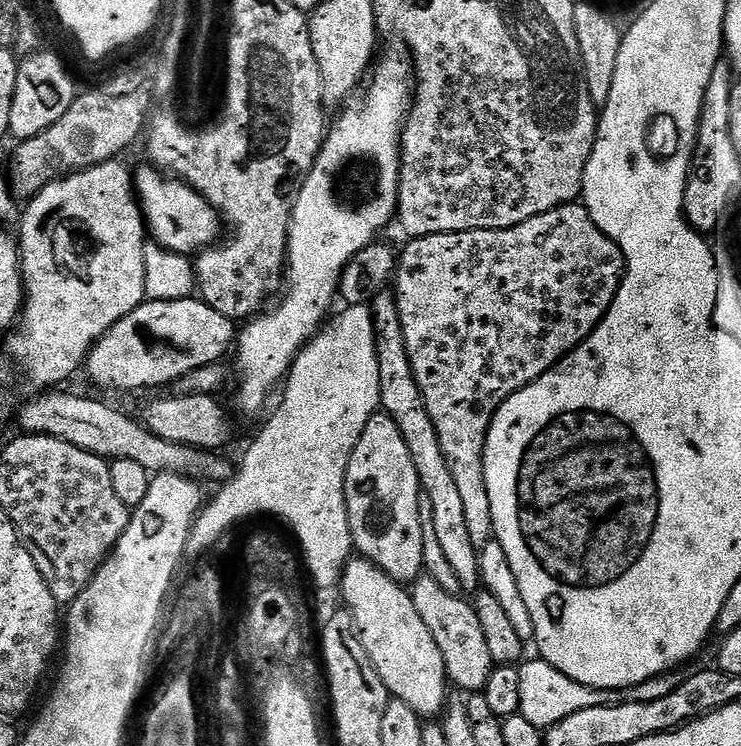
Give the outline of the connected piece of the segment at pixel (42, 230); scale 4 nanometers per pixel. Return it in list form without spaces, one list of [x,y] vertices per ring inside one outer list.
[[[119,159],[62,176],[27,201],[18,225],[24,275],[22,325],[8,340],[8,360],[28,394],[59,389],[85,367],[92,347],[146,297],[146,221],[134,191],[134,176]]]

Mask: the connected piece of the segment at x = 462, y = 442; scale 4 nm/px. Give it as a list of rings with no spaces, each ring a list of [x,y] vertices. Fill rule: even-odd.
[[[580,202],[563,204],[560,208],[550,210],[546,214],[538,214],[513,228],[443,232],[433,236],[417,236],[409,239],[407,243],[404,253],[402,251],[399,253],[394,273],[394,295],[402,322],[402,338],[406,342],[406,354],[410,360],[414,378],[418,382],[418,390],[422,394],[430,422],[438,436],[438,446],[442,448],[442,454],[450,466],[450,474],[454,476],[454,483],[458,486],[462,507],[466,513],[466,527],[470,534],[470,542],[479,550],[482,546],[486,546],[486,542],[494,538],[490,494],[486,490],[486,474],[484,473],[484,447],[492,420],[496,417],[496,411],[518,390],[522,390],[527,384],[533,384],[543,372],[550,371],[558,361],[574,351],[600,325],[620,289],[620,280],[625,273],[624,255],[613,240],[606,238],[606,234],[598,230],[587,208]]]

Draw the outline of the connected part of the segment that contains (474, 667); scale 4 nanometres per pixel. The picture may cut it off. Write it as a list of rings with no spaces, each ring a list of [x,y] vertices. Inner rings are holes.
[[[421,574],[412,581],[410,591],[414,610],[422,614],[422,622],[426,622],[426,630],[430,630],[430,635],[434,637],[438,651],[442,654],[442,662],[446,666],[451,687],[461,688],[456,690],[464,694],[483,693],[494,665],[490,650],[486,646],[486,638],[482,635],[482,626],[478,626],[475,603],[468,601],[467,604],[463,595],[450,594],[426,574]]]

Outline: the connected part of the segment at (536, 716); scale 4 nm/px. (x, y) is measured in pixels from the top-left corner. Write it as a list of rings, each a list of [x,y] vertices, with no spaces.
[[[539,658],[525,659],[519,665],[518,695],[522,697],[519,715],[526,718],[526,722],[535,728],[547,730],[552,728],[562,718],[570,718],[570,714],[578,714],[578,710],[590,710],[590,706],[610,706],[611,704],[625,704],[626,702],[658,702],[658,698],[666,698],[673,690],[682,686],[685,673],[680,670],[665,672],[662,676],[655,676],[633,688],[619,688],[618,690],[602,690],[601,688],[587,688],[574,678],[566,678],[562,670],[554,670],[550,662]]]

